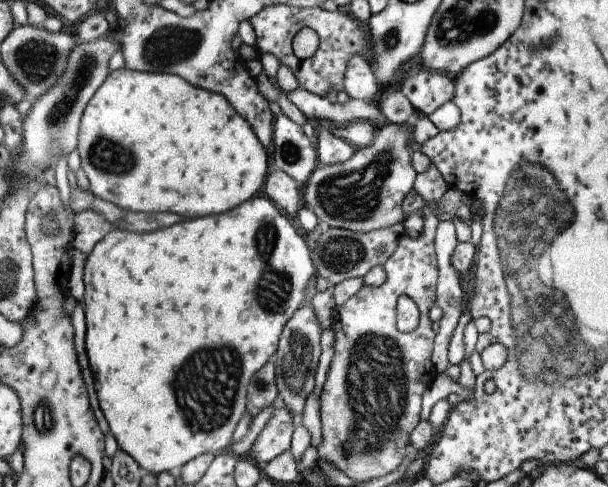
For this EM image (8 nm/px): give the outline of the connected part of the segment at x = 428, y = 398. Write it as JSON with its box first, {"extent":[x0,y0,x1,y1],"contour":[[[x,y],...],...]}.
{"extent":[419,374,475,420],"contour":[[[437,374],[435,380],[423,390],[421,394],[421,410],[419,410],[419,420],[429,420],[431,408],[435,406],[435,402],[445,400],[449,394],[459,394],[463,400],[469,400],[471,396],[475,396],[475,388],[469,386],[461,386],[459,382],[453,382],[447,374]]]}

